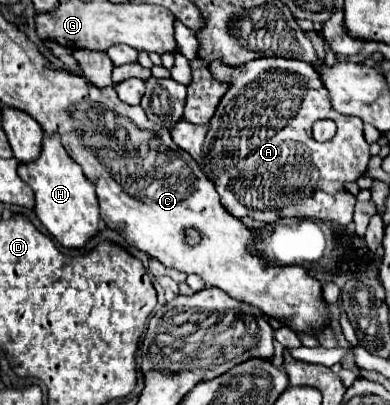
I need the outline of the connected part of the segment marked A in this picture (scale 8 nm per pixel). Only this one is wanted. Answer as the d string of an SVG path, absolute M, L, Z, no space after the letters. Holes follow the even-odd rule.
M257 58L237 68L213 62L209 70L215 78L231 82L215 116L203 126L181 120L171 130L171 136L177 146L187 150L197 160L197 164L207 172L209 180L215 182L223 208L235 218L249 216L265 224L277 222L279 218L309 218L337 222L343 228L349 226L357 200L345 190L345 184L355 182L365 174L371 156L369 144L363 138L363 122L359 118L341 116L337 110L333 110L329 92L319 80L315 68L293 58ZM321 118L329 118L337 124L337 136L325 144L315 142L311 136L313 122Z

